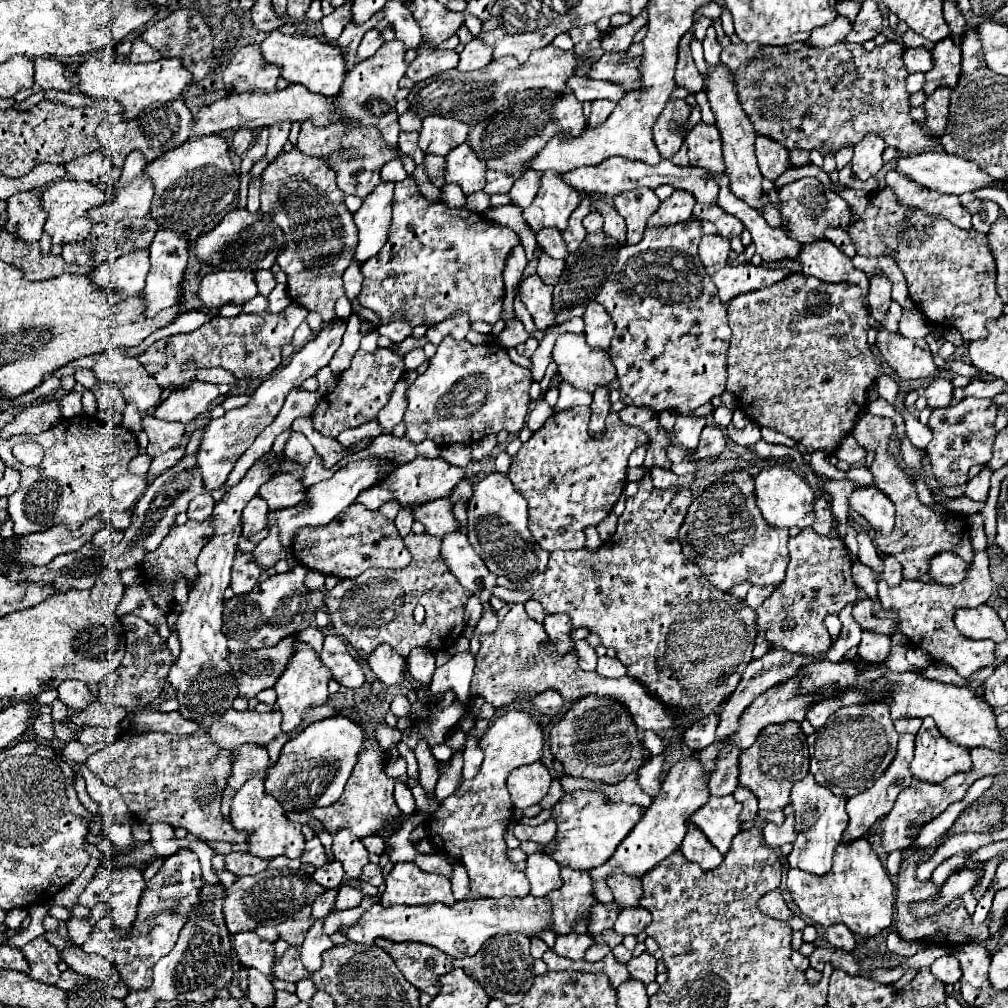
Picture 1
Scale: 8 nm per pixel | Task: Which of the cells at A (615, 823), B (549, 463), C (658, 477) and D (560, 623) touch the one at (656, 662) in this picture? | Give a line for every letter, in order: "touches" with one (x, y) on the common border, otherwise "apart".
A: apart
B: touches (566, 549)
C: touches (666, 488)
D: touches (565, 614)

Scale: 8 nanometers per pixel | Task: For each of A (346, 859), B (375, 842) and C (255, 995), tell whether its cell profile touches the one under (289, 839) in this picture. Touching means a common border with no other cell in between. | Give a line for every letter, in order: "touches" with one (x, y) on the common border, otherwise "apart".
A: apart
B: apart
C: apart

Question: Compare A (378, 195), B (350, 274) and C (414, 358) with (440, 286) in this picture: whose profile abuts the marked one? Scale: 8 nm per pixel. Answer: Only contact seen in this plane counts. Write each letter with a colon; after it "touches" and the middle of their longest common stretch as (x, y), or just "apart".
A: touches (389, 225)
B: touches (362, 280)
C: apart

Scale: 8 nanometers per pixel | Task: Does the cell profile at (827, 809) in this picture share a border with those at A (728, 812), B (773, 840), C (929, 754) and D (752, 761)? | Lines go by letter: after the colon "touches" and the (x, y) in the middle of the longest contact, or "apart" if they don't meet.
A: apart
B: touches (793, 821)
C: apart
D: touches (793, 785)

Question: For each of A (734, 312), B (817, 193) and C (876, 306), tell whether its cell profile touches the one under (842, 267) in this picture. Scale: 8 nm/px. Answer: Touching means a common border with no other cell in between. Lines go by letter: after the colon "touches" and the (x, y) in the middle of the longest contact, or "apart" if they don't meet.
A: touches (835, 282)
B: touches (812, 240)
C: touches (868, 285)

